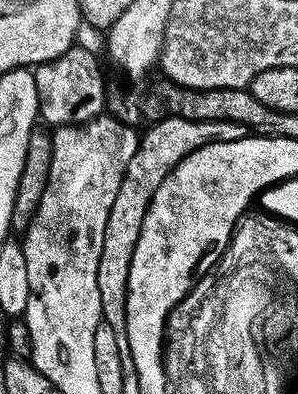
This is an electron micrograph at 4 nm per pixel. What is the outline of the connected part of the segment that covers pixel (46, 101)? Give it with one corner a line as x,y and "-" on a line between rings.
76,46
61,58
50,60
34,69
39,95
39,115
42,123
52,124
52,129
77,128
94,124
105,112
109,100
107,80
99,60
87,48

